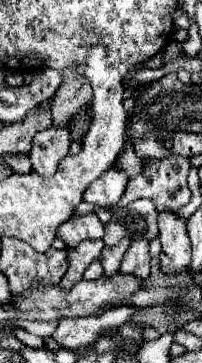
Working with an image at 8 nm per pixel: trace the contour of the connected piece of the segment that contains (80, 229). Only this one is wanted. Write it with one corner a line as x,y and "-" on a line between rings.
86,214
86,216
74,216
66,220
62,226
58,226
56,236
68,246
74,248
82,240
88,238
102,238
104,236
104,226
98,220
96,214

